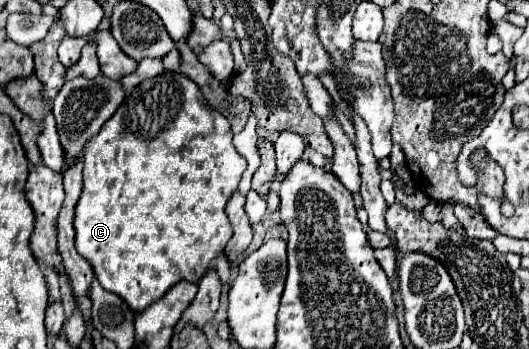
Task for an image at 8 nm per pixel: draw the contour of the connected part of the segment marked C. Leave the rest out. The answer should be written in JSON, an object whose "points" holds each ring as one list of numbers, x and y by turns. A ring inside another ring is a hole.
{"points":[[177,72,149,78,127,94,113,118,85,146,83,190,73,218,75,248,89,260,105,290,125,300,131,310,141,312,181,280,199,284,211,260,223,252,233,236,225,204,237,190,245,168,245,158,233,146,231,124,207,106,193,80]]}

